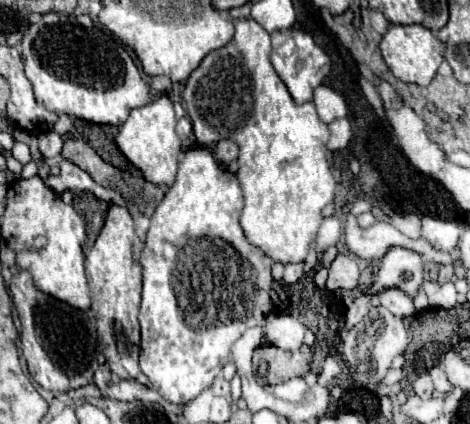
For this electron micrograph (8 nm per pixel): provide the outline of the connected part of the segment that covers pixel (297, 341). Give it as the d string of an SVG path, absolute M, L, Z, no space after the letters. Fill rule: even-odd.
M282 314L276 318L276 324L266 330L264 338L282 350L298 350L304 342L304 332L306 326L300 320L290 314Z

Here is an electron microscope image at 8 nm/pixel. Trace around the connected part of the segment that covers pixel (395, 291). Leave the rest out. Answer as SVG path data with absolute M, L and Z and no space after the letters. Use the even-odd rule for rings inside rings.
M384 288L382 292L378 292L378 300L384 308L388 308L394 316L400 316L400 318L408 318L416 312L412 298L400 288Z

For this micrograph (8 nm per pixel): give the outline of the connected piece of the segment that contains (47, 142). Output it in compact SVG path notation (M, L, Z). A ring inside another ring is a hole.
M54 130L40 134L38 140L40 140L40 152L44 158L56 158L62 152L62 138Z

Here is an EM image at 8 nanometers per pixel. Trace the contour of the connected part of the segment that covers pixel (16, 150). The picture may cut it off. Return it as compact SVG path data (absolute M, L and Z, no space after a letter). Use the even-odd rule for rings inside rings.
M16 142L14 144L14 148L12 148L12 156L20 162L20 164L28 164L32 158L30 158L30 150L28 150L28 146L26 144L22 144L22 142Z

